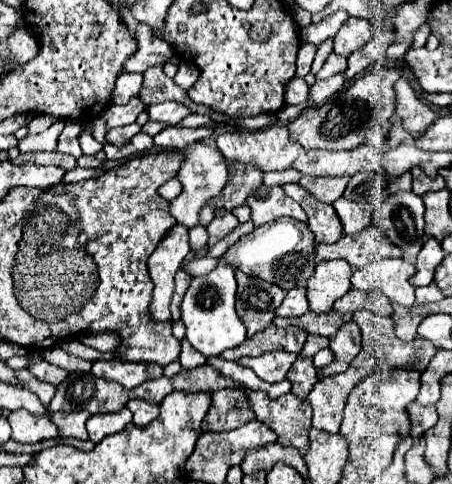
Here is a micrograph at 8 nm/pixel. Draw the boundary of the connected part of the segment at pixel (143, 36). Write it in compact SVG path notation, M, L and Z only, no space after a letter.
M138 22L138 26L134 30L134 38L138 42L138 50L134 52L132 58L126 60L124 72L142 74L150 66L162 66L166 62L166 58L170 58L174 54L172 46L166 40L158 38L154 34L154 30L144 22Z

